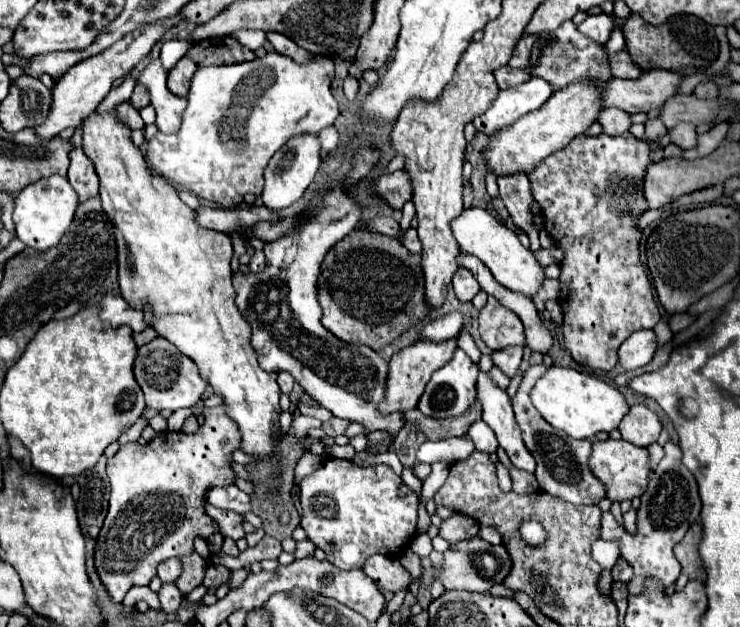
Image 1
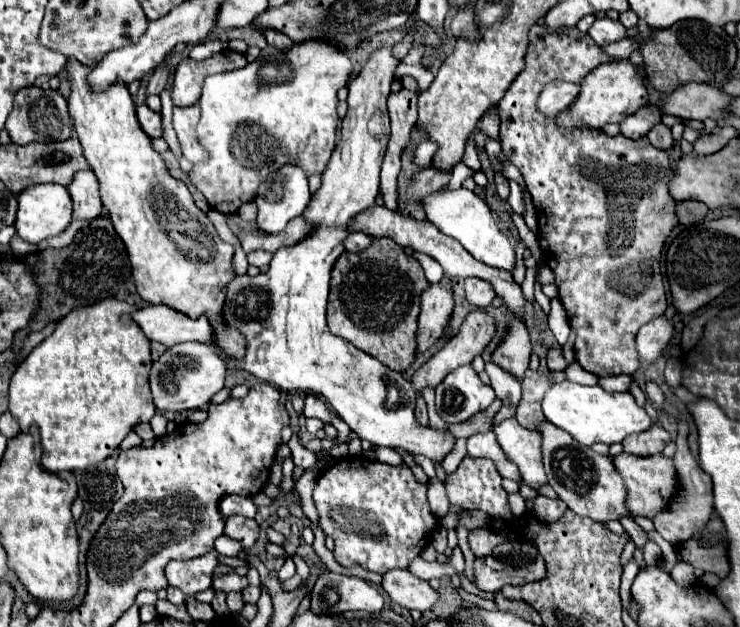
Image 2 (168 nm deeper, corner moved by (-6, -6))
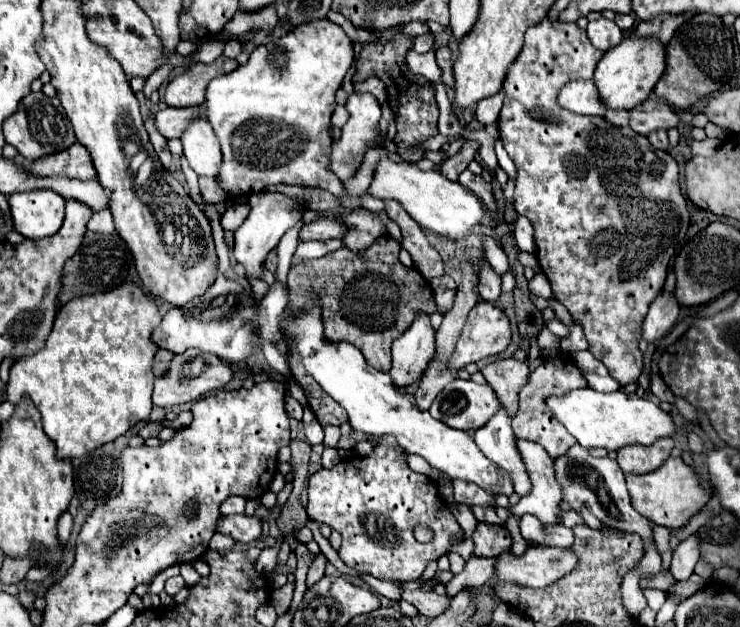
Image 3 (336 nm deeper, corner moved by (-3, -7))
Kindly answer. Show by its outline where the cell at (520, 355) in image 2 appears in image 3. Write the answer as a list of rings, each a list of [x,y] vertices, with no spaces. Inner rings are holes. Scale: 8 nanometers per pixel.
[[[503,359],[503,361],[495,361],[483,367],[481,373],[485,375],[489,387],[495,391],[501,407],[507,409],[513,417],[517,413],[519,391],[529,379],[527,363],[515,361],[515,359]]]

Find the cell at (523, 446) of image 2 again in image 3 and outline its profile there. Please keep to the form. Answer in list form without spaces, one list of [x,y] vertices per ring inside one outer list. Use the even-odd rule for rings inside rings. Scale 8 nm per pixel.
[[[517,441],[517,447],[521,451],[521,457],[525,461],[525,467],[527,467],[527,473],[531,477],[531,483],[533,483],[533,489],[527,497],[523,497],[517,505],[513,505],[510,508],[497,508],[496,513],[499,518],[506,521],[510,515],[521,517],[525,513],[529,515],[535,515],[543,527],[549,527],[549,525],[561,525],[561,499],[563,499],[563,489],[559,489],[559,483],[555,481],[555,469],[553,469],[553,459],[549,457],[549,453],[537,445],[537,443],[531,443],[531,441]]]

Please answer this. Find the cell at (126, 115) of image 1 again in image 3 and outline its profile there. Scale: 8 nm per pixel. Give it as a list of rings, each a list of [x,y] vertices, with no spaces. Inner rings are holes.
[[[167,107],[167,109],[157,113],[155,125],[157,125],[157,129],[161,131],[163,137],[173,139],[173,137],[183,135],[183,129],[187,127],[187,121],[191,117],[207,117],[207,111],[203,107],[187,107],[187,109]]]

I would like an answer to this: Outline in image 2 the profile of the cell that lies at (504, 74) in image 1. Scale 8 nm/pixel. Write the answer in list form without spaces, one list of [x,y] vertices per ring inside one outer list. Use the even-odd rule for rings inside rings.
[[[542,24],[530,28],[530,46],[526,52],[526,68],[510,84],[504,98],[498,102],[500,112],[500,142],[506,158],[522,172],[526,188],[538,210],[538,240],[546,264],[552,268],[558,284],[558,298],[566,308],[568,322],[576,330],[576,362],[604,378],[628,374],[632,376],[640,362],[634,346],[638,330],[664,314],[666,290],[660,274],[660,252],[670,230],[676,226],[676,202],[668,194],[670,160],[664,150],[654,148],[648,138],[630,140],[624,136],[606,136],[602,130],[576,130],[562,134],[554,118],[536,112],[538,92],[550,80],[582,80],[598,64],[610,60],[598,44],[578,28],[550,32]]]

